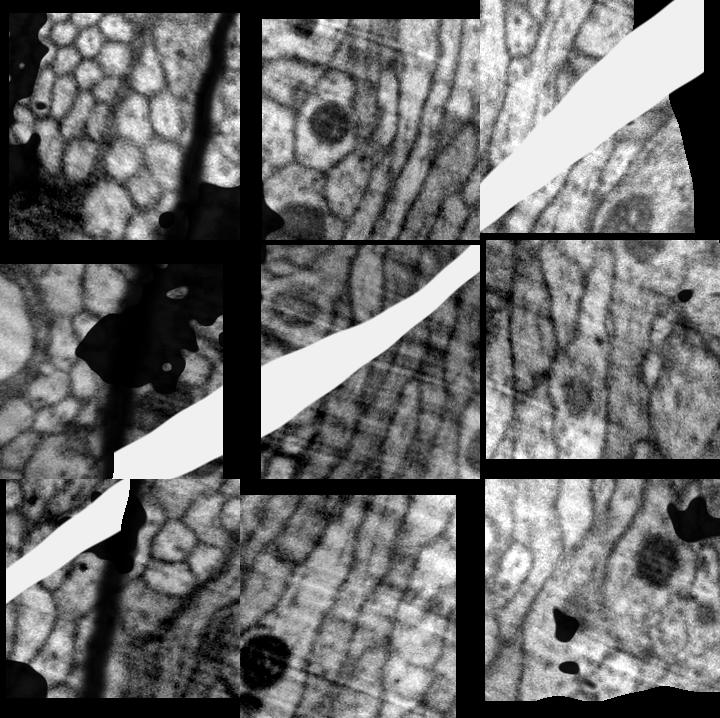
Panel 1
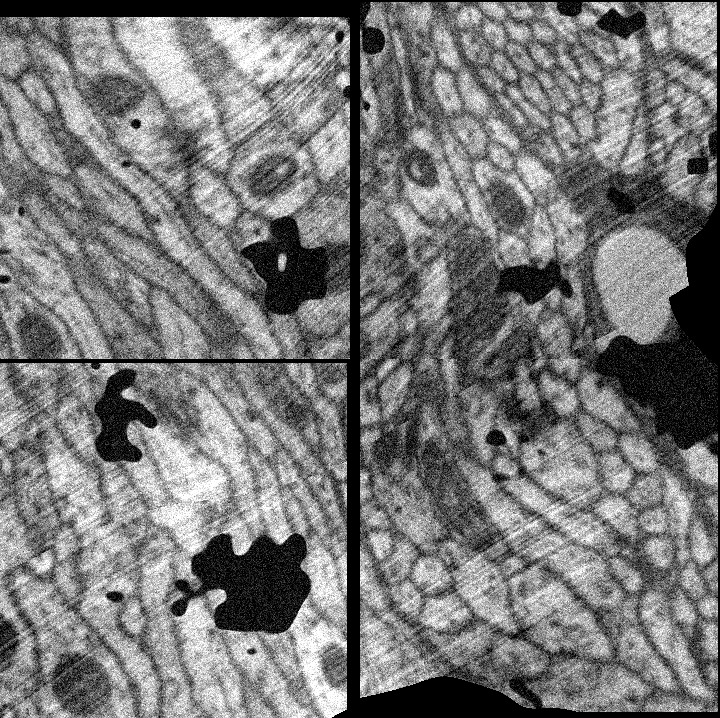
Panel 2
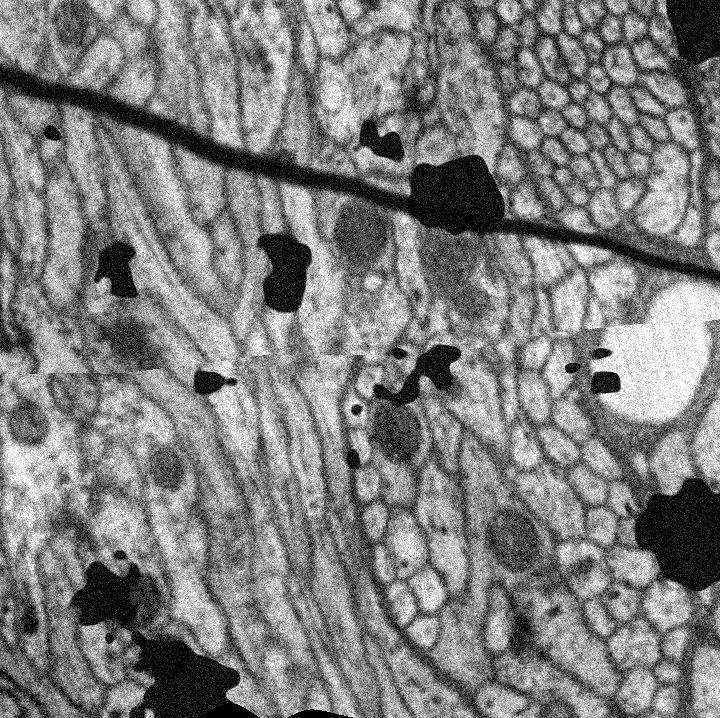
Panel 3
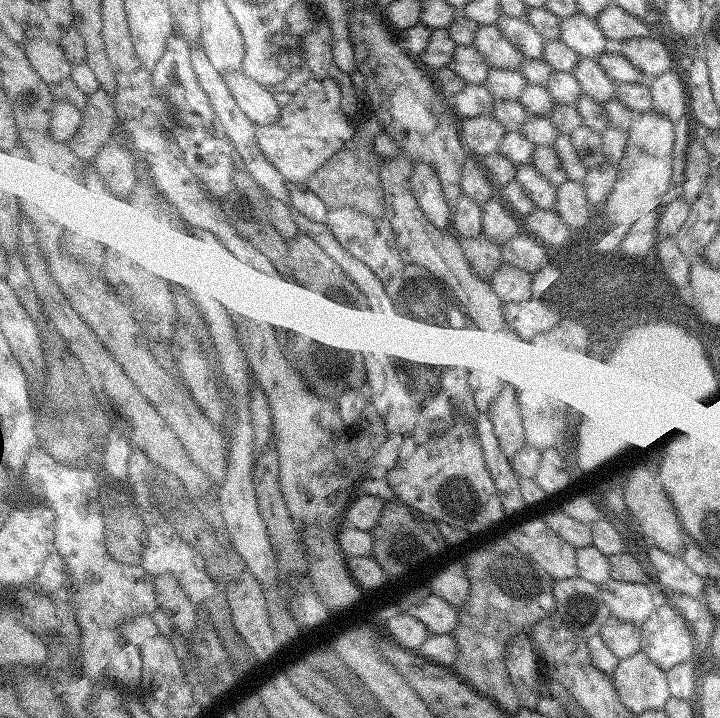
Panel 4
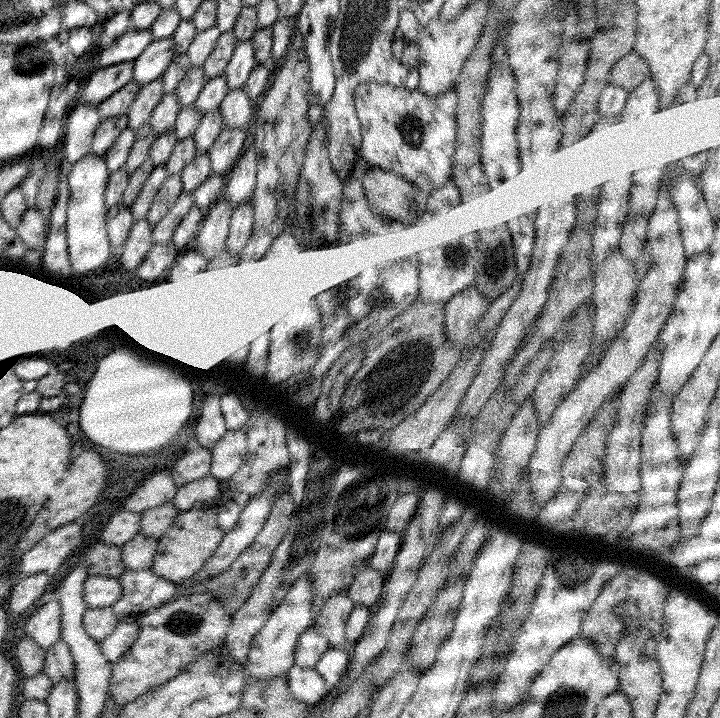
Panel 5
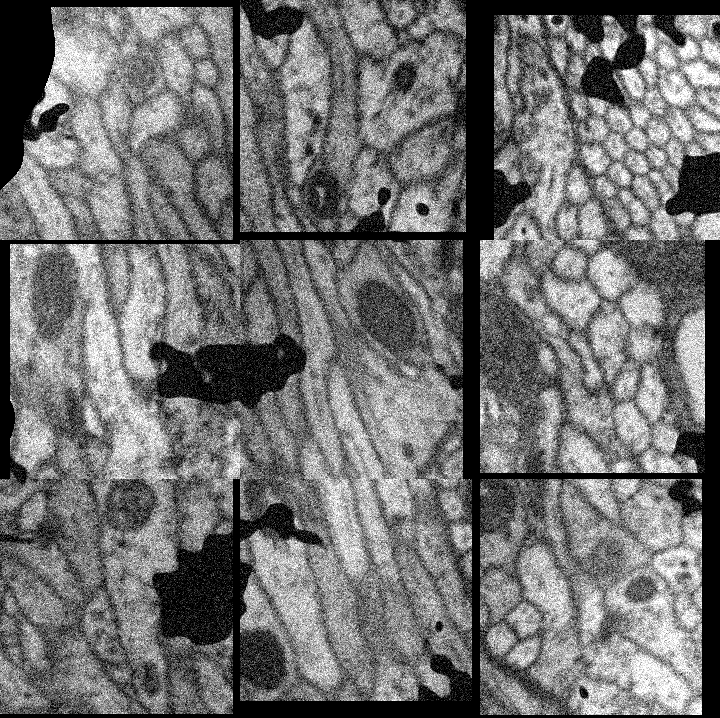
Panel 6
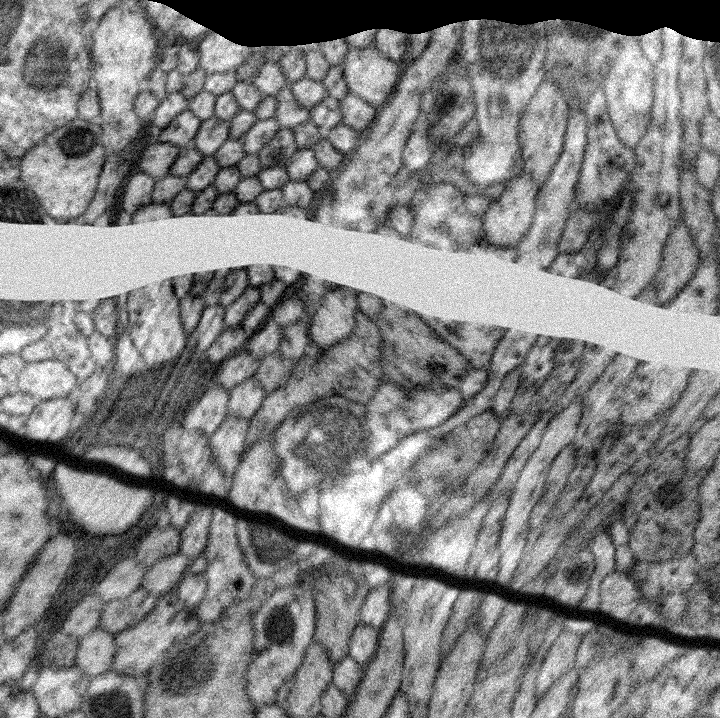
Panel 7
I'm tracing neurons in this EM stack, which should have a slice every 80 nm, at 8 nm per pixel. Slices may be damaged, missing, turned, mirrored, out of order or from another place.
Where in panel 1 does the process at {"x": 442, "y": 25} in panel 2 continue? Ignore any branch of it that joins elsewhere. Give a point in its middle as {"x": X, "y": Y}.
{"x": 148, "y": 76}

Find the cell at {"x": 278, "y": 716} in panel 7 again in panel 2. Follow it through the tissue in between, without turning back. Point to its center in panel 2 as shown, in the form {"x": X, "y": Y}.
{"x": 430, "y": 575}

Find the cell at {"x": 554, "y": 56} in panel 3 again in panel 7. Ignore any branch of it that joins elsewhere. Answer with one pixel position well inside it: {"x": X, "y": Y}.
{"x": 278, "y": 153}

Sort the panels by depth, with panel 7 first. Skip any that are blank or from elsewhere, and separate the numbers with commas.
7, 4, 3, 6, 5, 1, 2

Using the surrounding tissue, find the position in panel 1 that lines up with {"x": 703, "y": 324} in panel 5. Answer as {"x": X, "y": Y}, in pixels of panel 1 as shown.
{"x": 538, "y": 113}

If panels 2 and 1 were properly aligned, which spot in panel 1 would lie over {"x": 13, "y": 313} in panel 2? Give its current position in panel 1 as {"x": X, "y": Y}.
{"x": 578, "y": 214}

